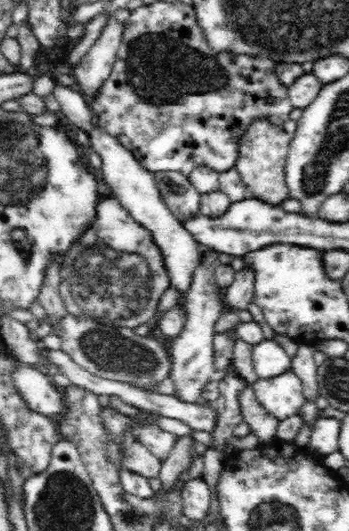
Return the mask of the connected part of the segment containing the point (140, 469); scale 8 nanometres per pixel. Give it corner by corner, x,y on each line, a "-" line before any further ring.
125,440
121,442
126,447
126,457
121,459
122,468
128,469
140,476
159,478
162,463
157,459
146,446
135,440

